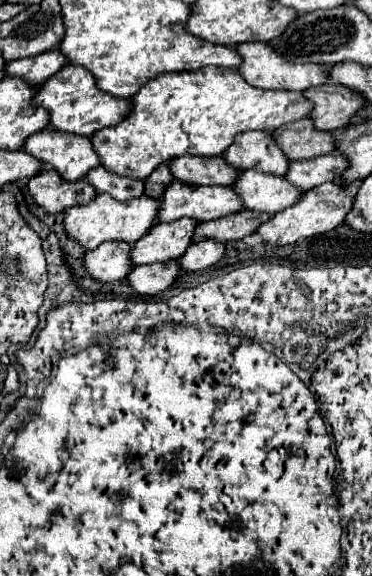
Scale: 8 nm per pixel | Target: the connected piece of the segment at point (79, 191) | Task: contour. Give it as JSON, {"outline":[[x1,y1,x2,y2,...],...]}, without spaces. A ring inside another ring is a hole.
{"outline":[[43,169,39,175,29,179,29,193,47,213,61,213,61,209,73,205,87,205,95,197,95,191,91,185,87,185,87,181,59,181,51,169]]}

